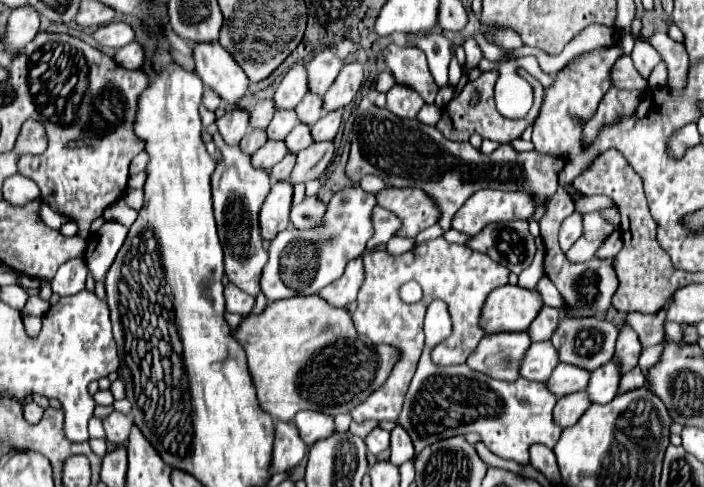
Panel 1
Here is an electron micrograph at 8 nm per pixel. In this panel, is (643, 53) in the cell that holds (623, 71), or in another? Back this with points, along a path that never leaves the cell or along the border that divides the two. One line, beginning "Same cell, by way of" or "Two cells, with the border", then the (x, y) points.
Two cells, with the border (630, 55), (632, 57), (634, 66), (638, 69), (638, 72), (641, 74), (641, 77), (646, 82)

